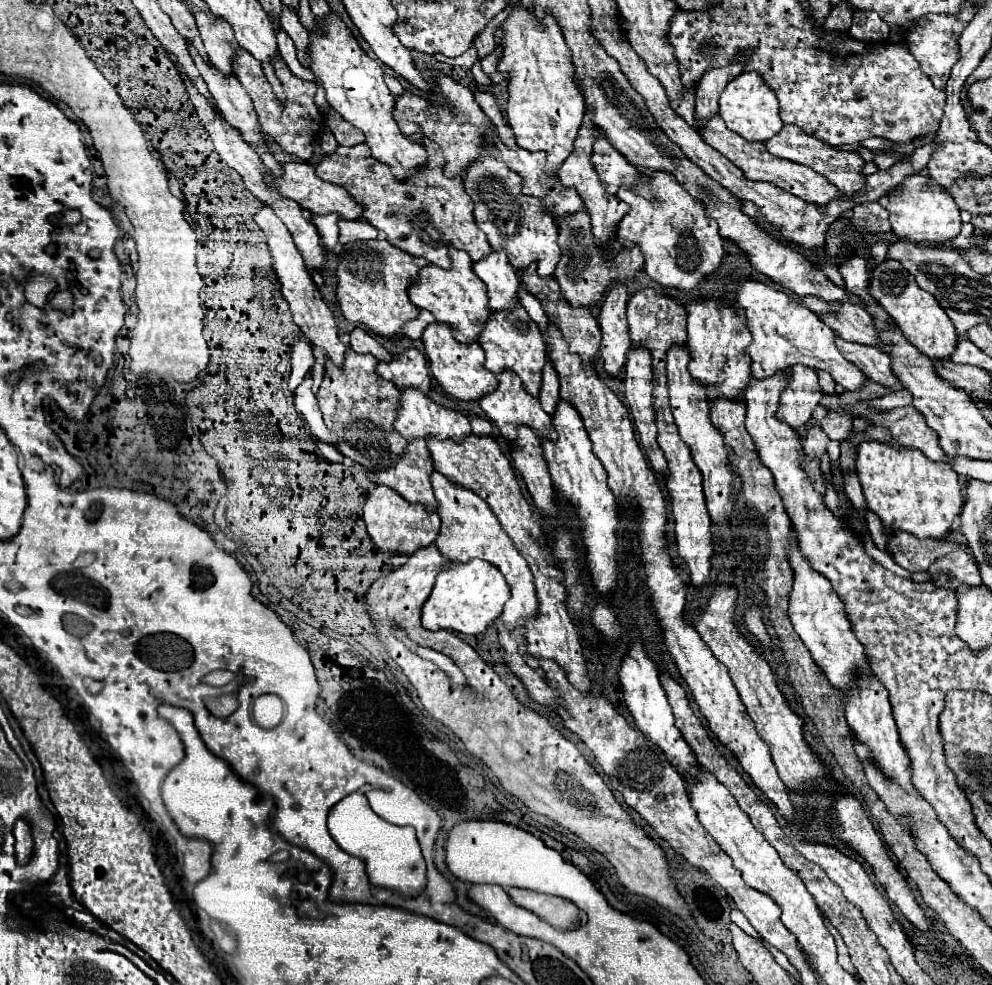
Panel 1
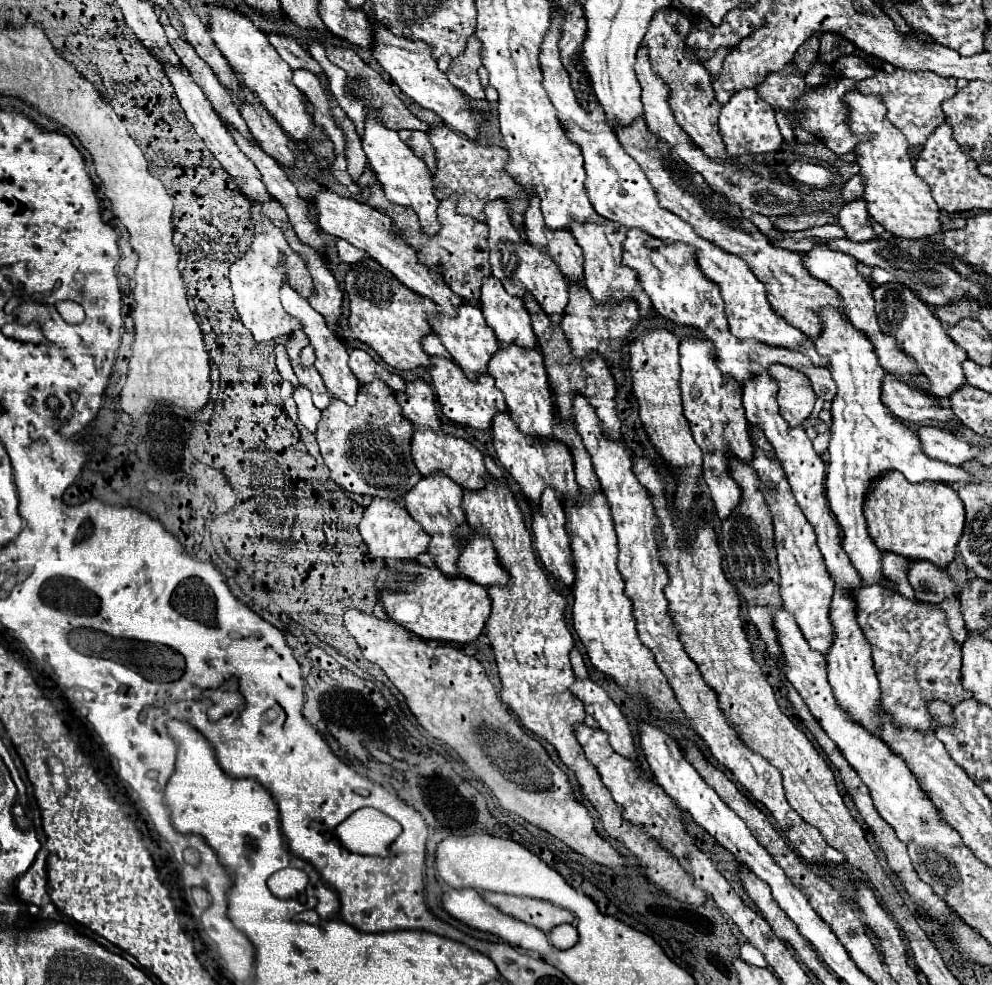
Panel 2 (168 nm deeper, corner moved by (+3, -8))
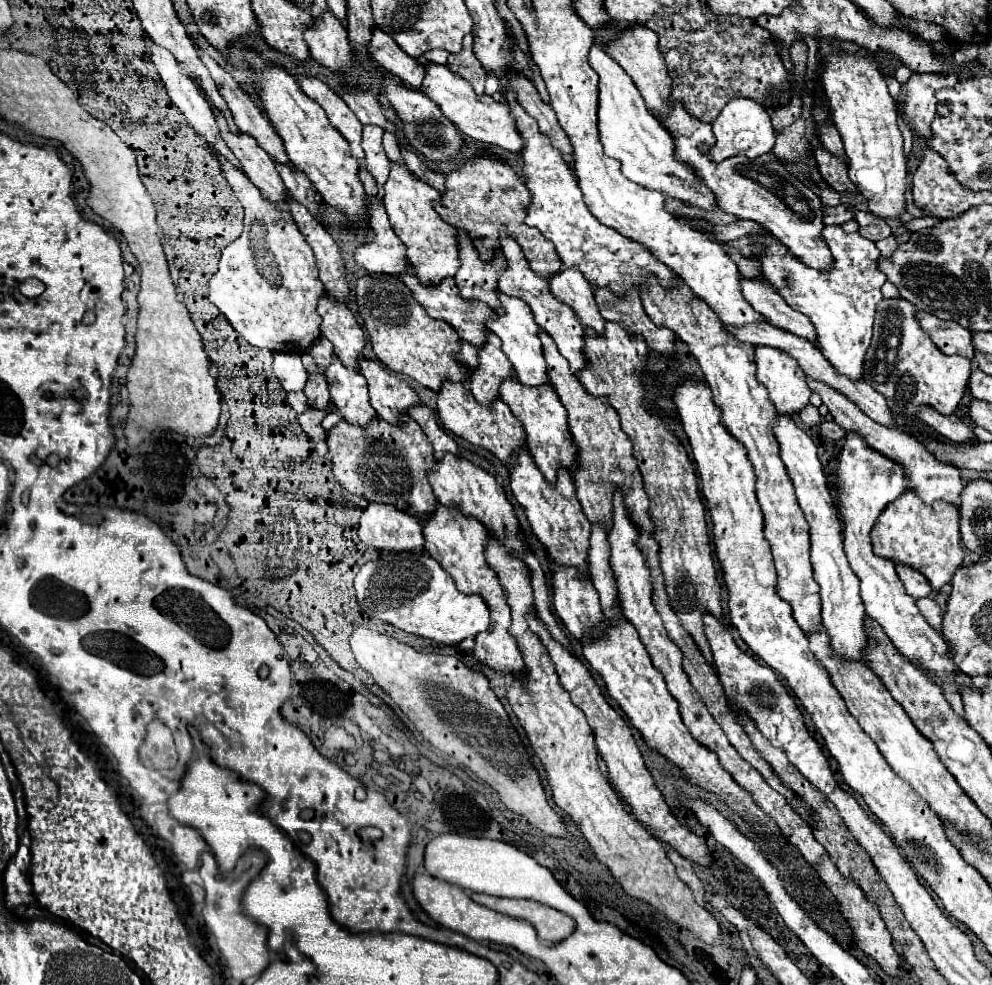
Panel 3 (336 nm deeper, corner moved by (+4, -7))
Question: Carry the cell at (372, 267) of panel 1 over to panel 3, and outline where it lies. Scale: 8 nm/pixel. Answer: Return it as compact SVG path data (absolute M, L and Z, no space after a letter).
M367 274L357 280L355 298L373 344L373 352L387 370L405 374L433 392L439 392L445 380L463 382L469 378L469 368L457 360L457 352L461 348L459 334L447 322L433 320L399 278Z

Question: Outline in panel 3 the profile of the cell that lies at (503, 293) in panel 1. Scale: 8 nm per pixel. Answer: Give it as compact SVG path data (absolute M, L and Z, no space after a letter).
M499 292L499 300L505 308L505 314L497 316L495 320L489 320L487 326L493 334L497 334L503 342L503 350L509 356L509 360L513 362L517 380L525 386L543 386L549 384L549 376L547 376L547 364L543 358L543 348L541 348L541 340L539 340L539 326L533 320L533 312L529 310L529 306L525 306L525 302L521 298L511 298Z

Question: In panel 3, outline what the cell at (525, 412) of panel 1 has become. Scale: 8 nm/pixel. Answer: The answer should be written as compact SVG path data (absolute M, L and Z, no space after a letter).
M519 450L517 466L511 468L511 490L517 502L525 508L531 530L537 536L537 540L545 546L549 558L553 562L559 562L561 566L575 566L581 576L589 576L587 552L589 552L591 524L587 522L581 510L571 474L567 470L559 470L557 482L549 484L535 466L531 454L527 450Z

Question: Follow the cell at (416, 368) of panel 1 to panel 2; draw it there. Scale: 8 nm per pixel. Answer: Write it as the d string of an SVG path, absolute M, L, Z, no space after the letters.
M424 379L408 381L406 391L396 391L394 397L396 397L398 405L402 407L402 415L406 415L406 419L410 419L414 425L422 425L422 427L440 431L434 391Z

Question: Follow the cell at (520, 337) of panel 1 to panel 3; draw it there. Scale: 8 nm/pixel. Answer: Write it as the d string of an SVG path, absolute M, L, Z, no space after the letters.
M511 378L511 380L505 380L501 386L501 400L511 408L513 416L519 418L519 422L523 424L523 428L527 432L527 448L529 448L537 468L543 472L543 476L549 482L557 480L557 472L561 468L569 470L571 474L577 470L577 466L579 466L577 464L577 446L575 446L573 436L567 426L567 414L565 414L561 400L555 394L555 390L549 384L529 388L529 386L521 386L521 382L517 382L517 378Z

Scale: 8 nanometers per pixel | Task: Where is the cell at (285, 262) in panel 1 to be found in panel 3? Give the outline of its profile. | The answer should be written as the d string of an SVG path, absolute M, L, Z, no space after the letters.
M333 356L331 364L327 366L327 378L331 400L337 410L341 410L341 416L349 424L359 424L361 428L367 428L367 424L377 418L377 412L369 404L365 378L359 372L341 366L341 360L337 356Z

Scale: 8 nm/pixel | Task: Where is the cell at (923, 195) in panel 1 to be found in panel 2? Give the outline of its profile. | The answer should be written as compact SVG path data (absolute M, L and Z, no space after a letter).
M850 91L846 95L846 103L850 107L848 125L852 133L874 133L874 139L856 147L856 163L860 165L860 173L866 179L864 199L868 203L870 217L880 223L888 233L900 239L922 239L942 233L940 209L932 199L930 185L924 183L920 175L916 175L908 155L908 143L904 135L894 129L894 125L890 125L884 117L886 107L882 105L882 101L872 95L860 95L858 91Z

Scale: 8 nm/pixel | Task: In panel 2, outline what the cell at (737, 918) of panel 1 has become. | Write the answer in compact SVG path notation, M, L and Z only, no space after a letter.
M746 941L746 943L740 945L740 957L744 957L750 965L756 965L756 967L768 967L766 957L764 957L750 941Z

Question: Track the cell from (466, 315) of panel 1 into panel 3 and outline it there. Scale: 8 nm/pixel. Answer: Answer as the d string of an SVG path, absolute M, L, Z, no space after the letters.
M489 332L487 342L479 352L479 368L471 372L467 388L477 402L489 406L499 398L499 386L503 380L513 378L513 364L501 350L501 340L497 334Z

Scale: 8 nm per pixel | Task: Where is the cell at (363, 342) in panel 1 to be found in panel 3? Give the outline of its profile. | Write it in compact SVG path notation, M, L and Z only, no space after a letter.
M363 358L359 368L361 368L361 374L367 378L371 406L385 422L399 424L399 418L407 414L409 408L419 404L419 396L409 386L409 382L385 370L379 362Z

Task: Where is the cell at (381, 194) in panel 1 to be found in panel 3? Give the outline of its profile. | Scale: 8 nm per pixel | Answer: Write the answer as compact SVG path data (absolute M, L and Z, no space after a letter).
M461 234L461 270L457 272L455 282L465 300L485 302L501 314L497 280L505 268L505 258L499 252L493 256L491 262L483 262L471 238L467 234Z

